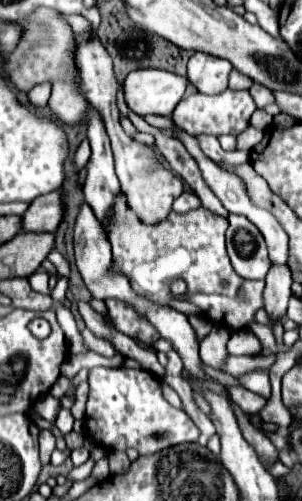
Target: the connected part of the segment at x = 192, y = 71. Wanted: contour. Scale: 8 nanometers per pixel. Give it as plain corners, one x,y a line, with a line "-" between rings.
195,52
187,63
187,78
197,86
201,94
219,94
227,88
231,64
221,58
213,58
211,54

